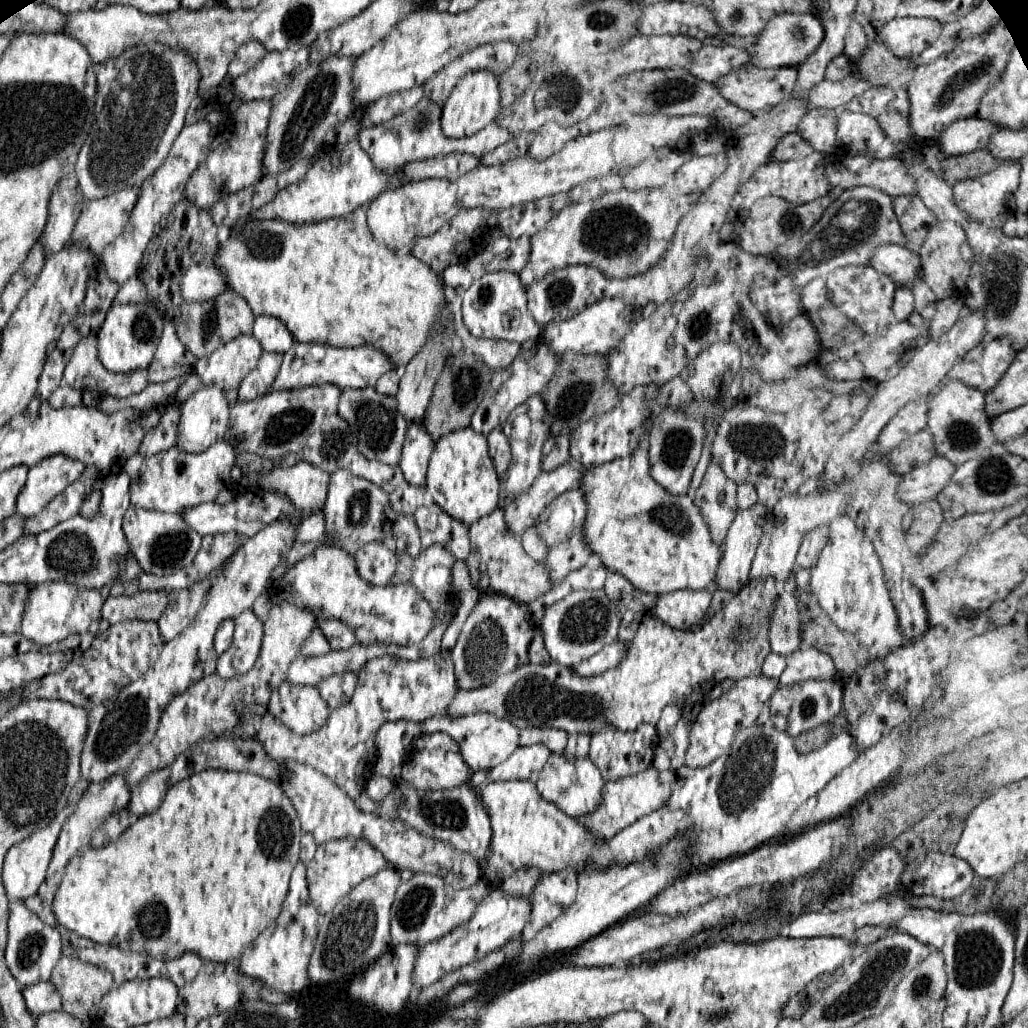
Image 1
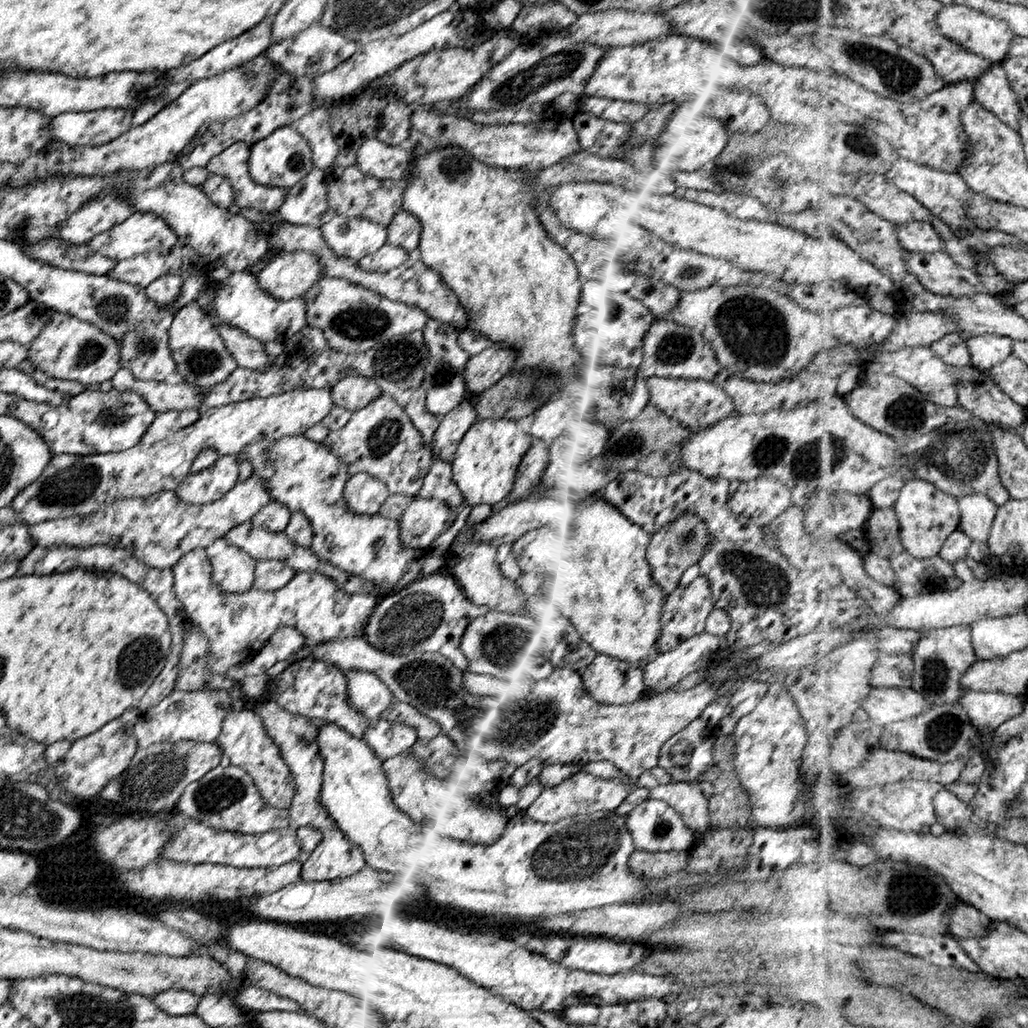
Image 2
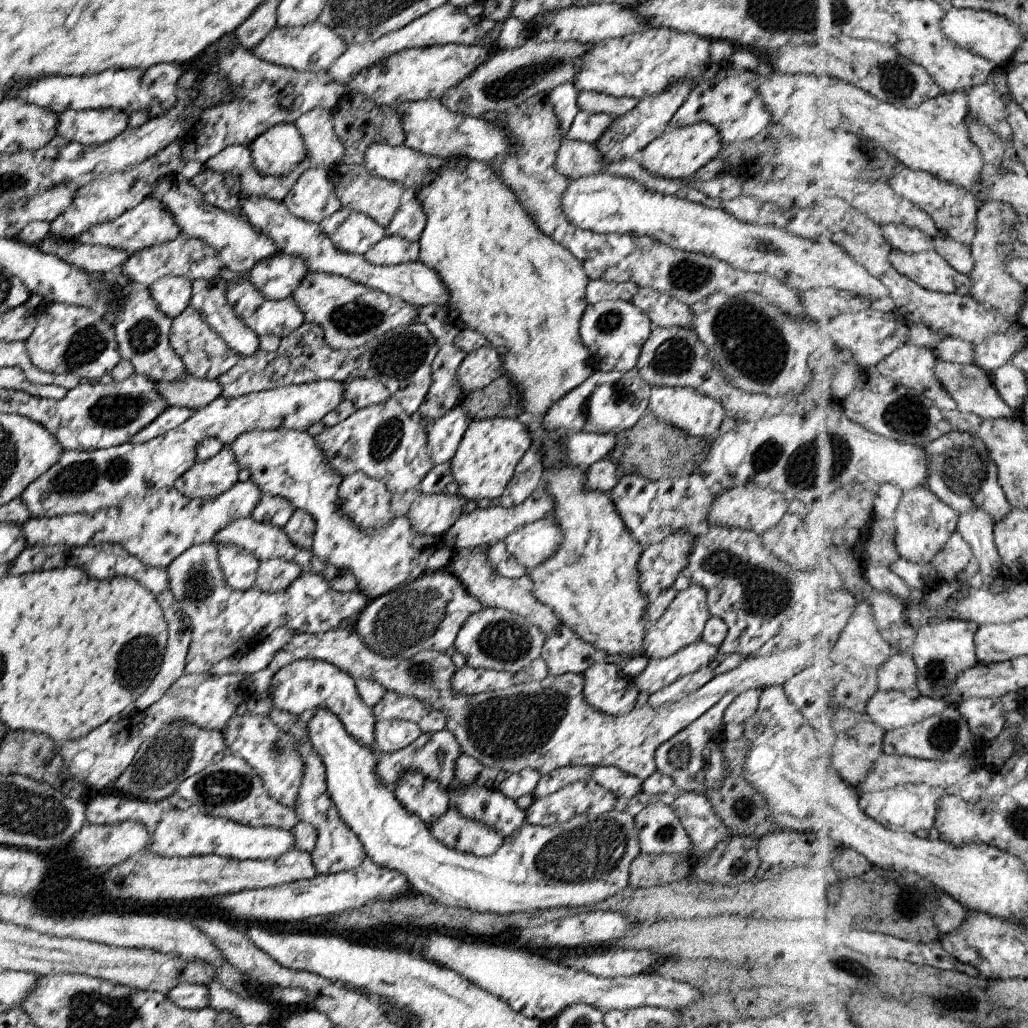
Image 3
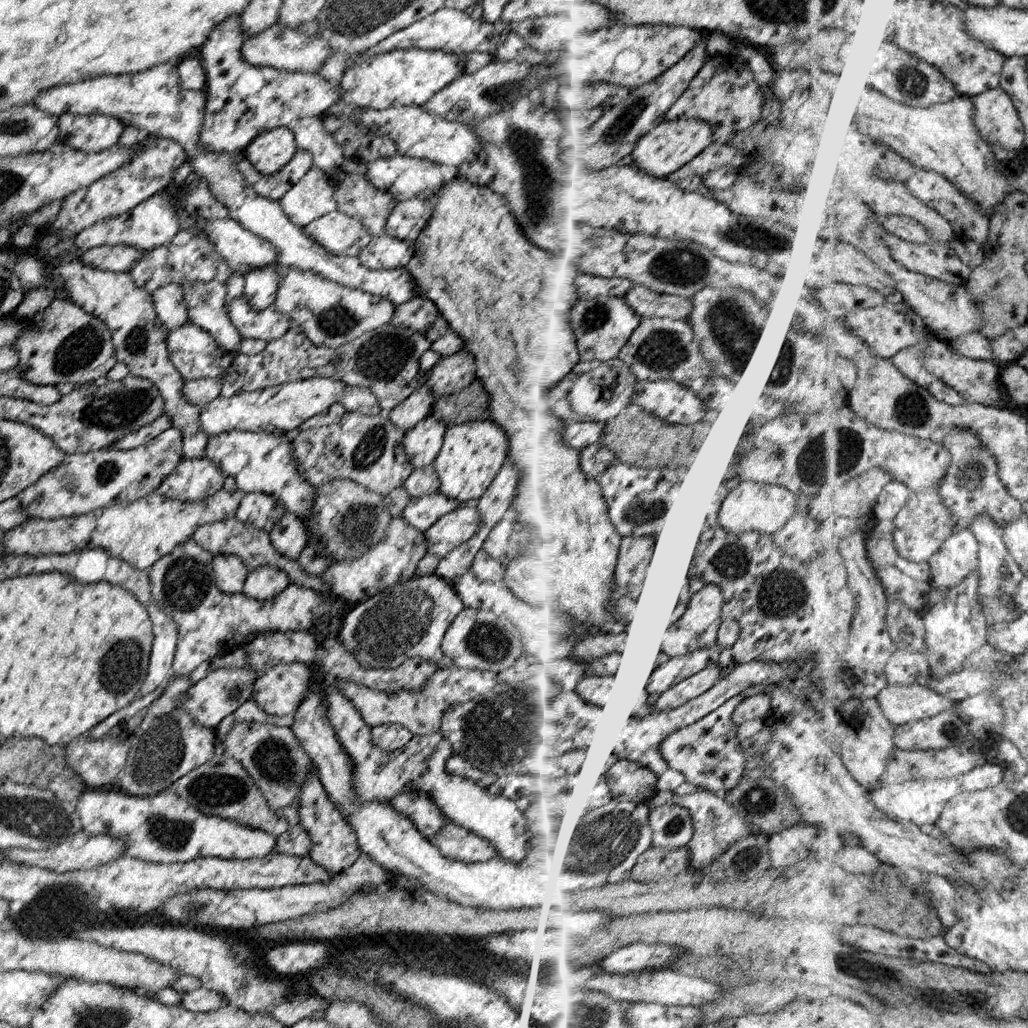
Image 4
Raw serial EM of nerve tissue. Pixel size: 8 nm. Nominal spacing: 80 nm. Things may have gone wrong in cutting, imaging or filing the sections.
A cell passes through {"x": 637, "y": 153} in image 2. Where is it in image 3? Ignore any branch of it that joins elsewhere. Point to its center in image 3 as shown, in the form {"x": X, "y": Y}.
{"x": 587, "y": 128}

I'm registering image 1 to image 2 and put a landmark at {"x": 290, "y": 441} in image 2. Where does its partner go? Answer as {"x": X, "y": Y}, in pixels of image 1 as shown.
{"x": 285, "y": 568}

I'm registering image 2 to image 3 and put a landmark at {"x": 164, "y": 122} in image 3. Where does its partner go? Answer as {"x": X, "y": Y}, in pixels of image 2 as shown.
{"x": 162, "y": 127}

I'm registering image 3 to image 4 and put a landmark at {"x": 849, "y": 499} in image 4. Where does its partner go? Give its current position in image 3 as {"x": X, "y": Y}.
{"x": 842, "y": 503}

